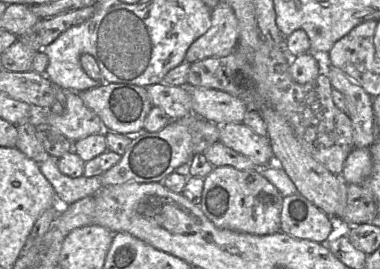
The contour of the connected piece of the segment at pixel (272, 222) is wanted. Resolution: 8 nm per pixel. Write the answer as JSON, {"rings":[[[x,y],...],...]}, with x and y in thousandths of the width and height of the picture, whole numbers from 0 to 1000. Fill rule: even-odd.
{"rings":[[[574,617],[537,662],[524,770],[574,848],[692,877],[737,859],[742,751],[739,717],[679,625],[626,632],[613,617]]]}

